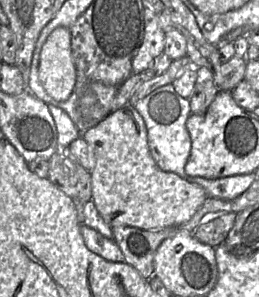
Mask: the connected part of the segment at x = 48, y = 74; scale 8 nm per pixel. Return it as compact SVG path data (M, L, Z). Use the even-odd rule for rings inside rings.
M57 27L50 33L40 52L38 72L49 96L61 102L70 97L77 79L70 29Z

